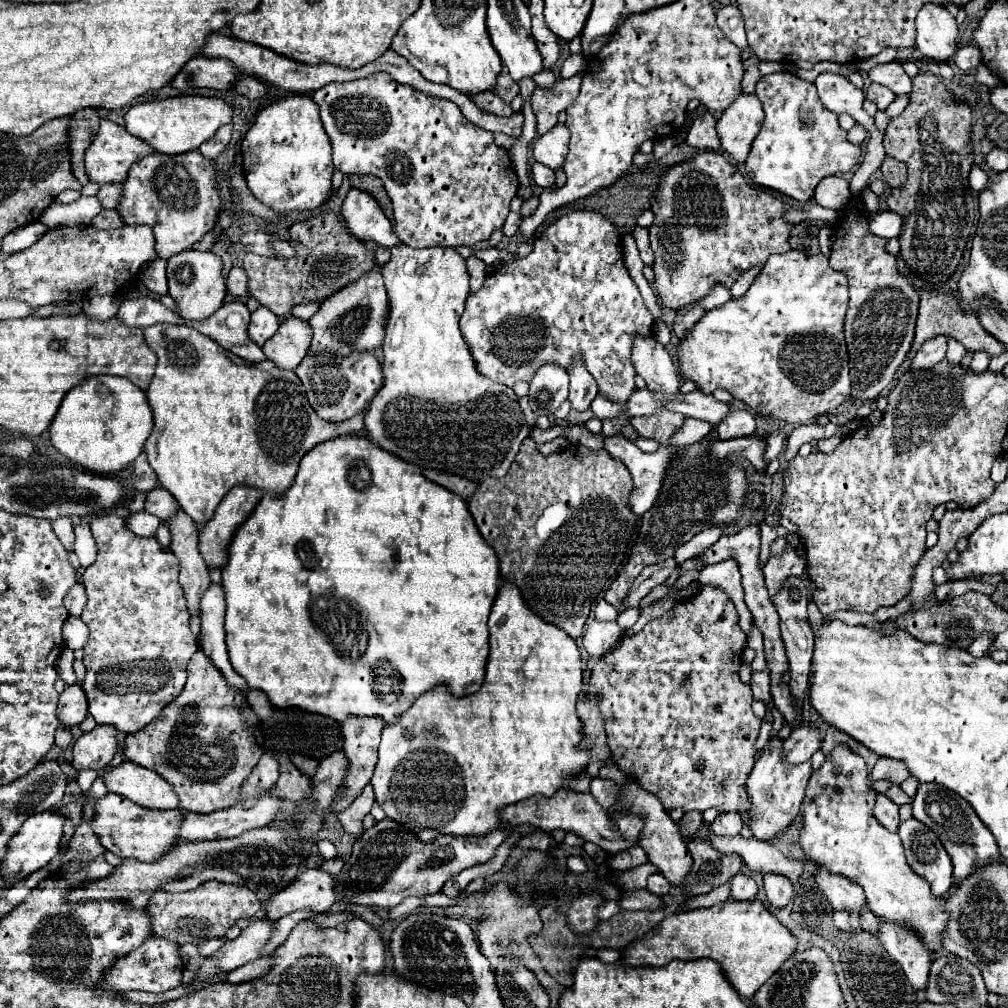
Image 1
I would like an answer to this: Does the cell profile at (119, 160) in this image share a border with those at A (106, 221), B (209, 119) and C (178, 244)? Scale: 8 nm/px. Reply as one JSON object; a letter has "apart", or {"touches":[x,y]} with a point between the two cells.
{"A":"apart","B":{"touches":[139,137]},"C":{"touches":[134,163]}}

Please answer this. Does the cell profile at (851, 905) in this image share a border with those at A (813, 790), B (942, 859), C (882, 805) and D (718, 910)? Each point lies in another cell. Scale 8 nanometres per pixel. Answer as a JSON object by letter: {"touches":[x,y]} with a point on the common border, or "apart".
{"A":{"touches":[849,879]},"B":"apart","C":"apart","D":"apart"}

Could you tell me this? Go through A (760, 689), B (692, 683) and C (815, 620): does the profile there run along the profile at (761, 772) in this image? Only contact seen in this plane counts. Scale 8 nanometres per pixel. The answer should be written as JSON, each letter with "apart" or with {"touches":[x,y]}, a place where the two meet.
{"A":"apart","B":{"touches":[747,780]},"C":"apart"}

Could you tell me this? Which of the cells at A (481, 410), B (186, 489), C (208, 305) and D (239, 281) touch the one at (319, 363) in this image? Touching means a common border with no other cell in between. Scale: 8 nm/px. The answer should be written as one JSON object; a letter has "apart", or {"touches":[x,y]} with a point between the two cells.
{"A":{"touches":[383,379]},"B":{"touches":[314,409]},"C":"apart","D":"apart"}

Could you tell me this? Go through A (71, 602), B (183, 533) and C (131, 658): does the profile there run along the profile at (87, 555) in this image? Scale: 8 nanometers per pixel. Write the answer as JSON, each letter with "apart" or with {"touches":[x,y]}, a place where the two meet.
{"A":"apart","B":"apart","C":{"touches":[95,545]}}

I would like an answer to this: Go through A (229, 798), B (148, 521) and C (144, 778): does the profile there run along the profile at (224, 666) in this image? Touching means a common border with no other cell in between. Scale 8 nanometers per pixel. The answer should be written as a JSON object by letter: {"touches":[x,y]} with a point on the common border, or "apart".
{"A":{"touches":[220,671]},"B":"apart","C":"apart"}

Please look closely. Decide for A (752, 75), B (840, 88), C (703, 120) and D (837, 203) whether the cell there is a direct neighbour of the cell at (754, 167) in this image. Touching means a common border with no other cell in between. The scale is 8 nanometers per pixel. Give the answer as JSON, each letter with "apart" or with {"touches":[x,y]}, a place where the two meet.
{"A":{"touches":[756,83]},"B":{"touches":[821,102]},"C":"apart","D":{"touches":[821,180]}}

